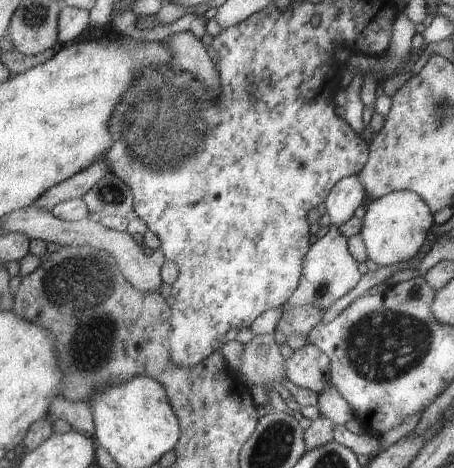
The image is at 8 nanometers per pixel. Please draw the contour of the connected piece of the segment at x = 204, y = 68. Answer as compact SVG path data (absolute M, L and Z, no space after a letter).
M185 31L164 38L170 50L172 64L193 73L209 90L212 97L218 97L220 78L216 62L210 57L207 46L194 31Z

